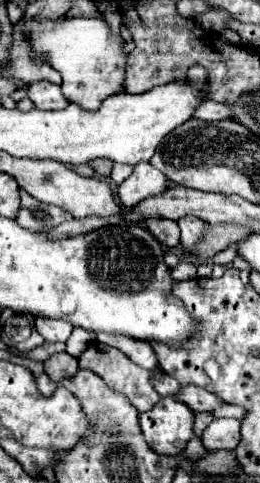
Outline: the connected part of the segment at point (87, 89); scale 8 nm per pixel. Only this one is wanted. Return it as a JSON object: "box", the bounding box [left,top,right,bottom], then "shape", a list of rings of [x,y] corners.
{"box":[23,18,129,110],"shape":[[[29,18],[23,26],[23,34],[31,44],[31,54],[43,58],[53,70],[61,74],[61,92],[71,104],[77,104],[83,110],[97,110],[105,98],[125,90],[125,66],[129,54],[123,50],[123,38],[113,36],[105,20]]]}

